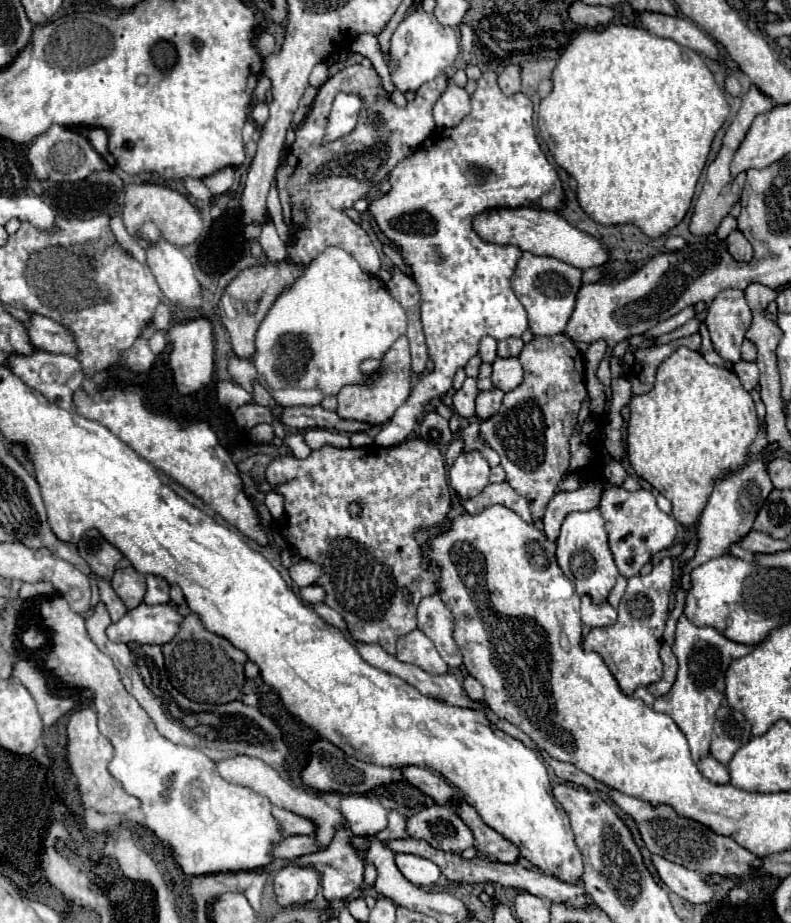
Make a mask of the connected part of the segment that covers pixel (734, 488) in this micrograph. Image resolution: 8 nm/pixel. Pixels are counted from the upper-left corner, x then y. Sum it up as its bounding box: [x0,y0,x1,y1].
[682,460,772,592]

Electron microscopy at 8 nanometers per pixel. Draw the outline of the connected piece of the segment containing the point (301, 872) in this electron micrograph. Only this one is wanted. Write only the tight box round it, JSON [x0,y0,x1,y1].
[274,866,318,906]

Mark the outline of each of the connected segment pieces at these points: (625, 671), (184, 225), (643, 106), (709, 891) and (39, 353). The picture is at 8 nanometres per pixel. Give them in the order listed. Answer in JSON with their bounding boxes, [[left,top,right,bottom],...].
[[584,558,674,694],[122,184,204,246],[538,24,730,238],[652,856,716,904],[8,350,84,410]]

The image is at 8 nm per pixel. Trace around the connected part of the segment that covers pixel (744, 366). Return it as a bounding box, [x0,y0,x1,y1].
[734,360,758,390]

